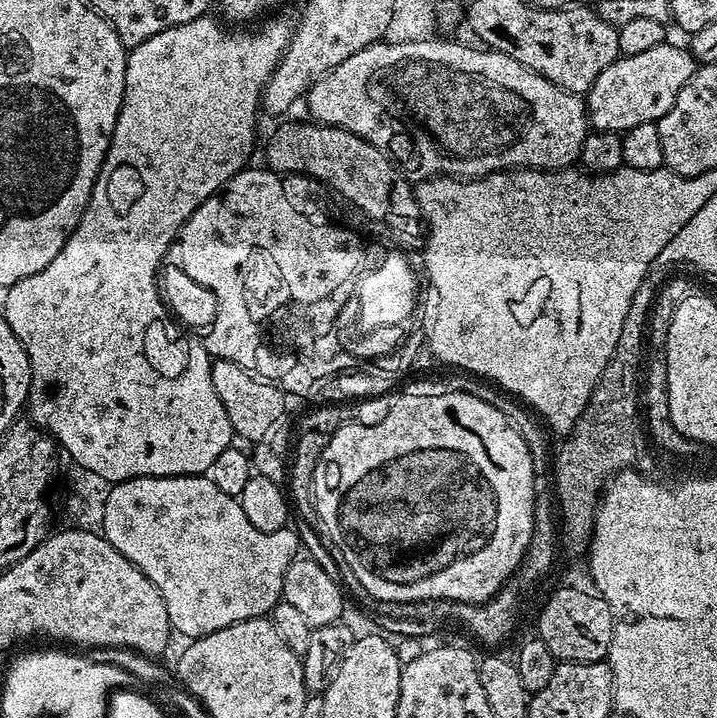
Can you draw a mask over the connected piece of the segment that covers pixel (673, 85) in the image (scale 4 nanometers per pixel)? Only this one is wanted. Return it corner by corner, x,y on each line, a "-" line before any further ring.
665,42
645,50
642,54
621,56
593,82
586,93
588,118
591,127
598,132
625,133
642,122
661,120
674,106
676,95
690,82
698,61
687,47

